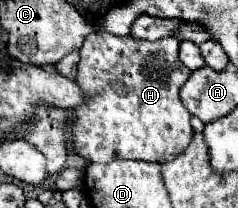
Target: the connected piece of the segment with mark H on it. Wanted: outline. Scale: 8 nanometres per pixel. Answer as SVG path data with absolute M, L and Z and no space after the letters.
M94 30L82 46L76 82L80 84L86 100L82 106L76 106L70 116L70 132L72 132L72 146L78 156L86 162L112 162L118 158L128 160L144 160L144 162L158 162L164 164L180 156L192 136L194 130L190 126L190 112L180 102L180 88L192 74L178 58L180 40L176 36L166 36L154 42L148 40L132 40L132 36L116 36L108 34L106 30Z

